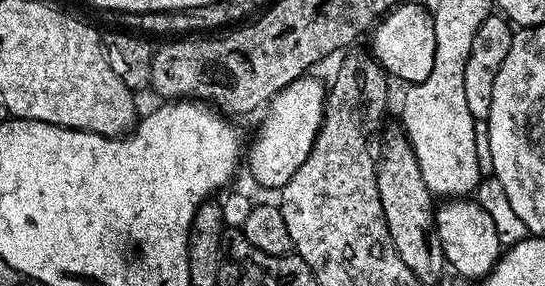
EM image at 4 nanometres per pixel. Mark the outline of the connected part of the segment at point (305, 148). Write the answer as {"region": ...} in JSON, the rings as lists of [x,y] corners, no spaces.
{"region":[[[300,78],[289,82],[271,99],[262,113],[259,133],[251,144],[251,153],[246,153],[245,164],[251,167],[251,176],[263,188],[282,190],[297,174],[297,169],[313,150],[320,126],[323,125],[323,113],[327,103],[325,84],[312,78]]]}

